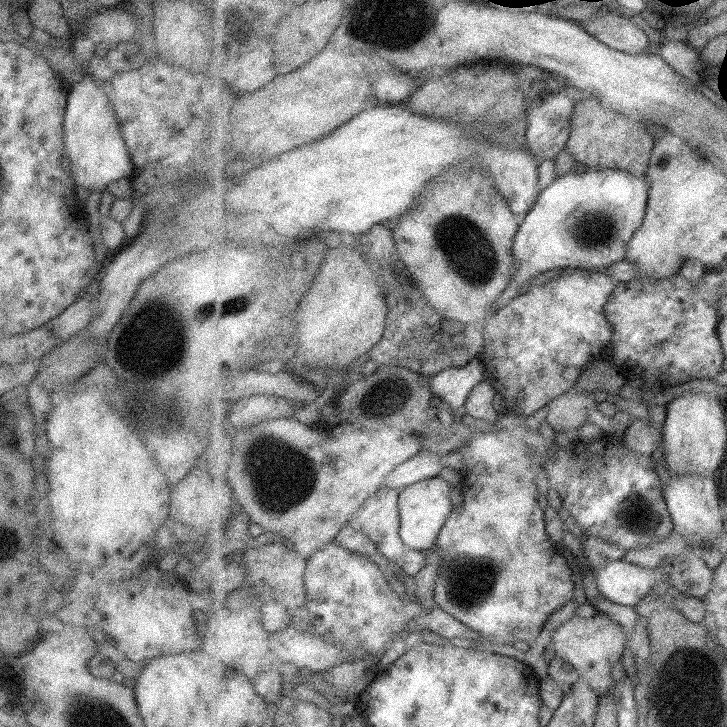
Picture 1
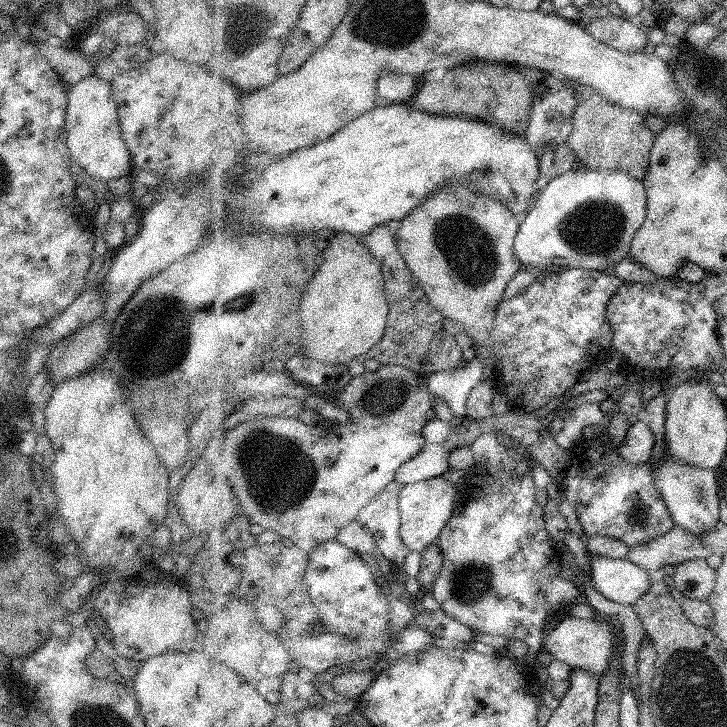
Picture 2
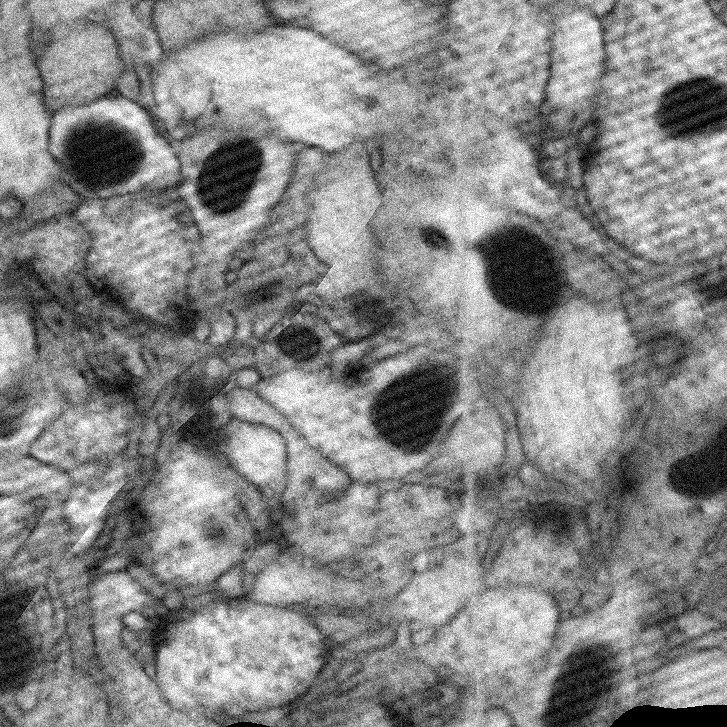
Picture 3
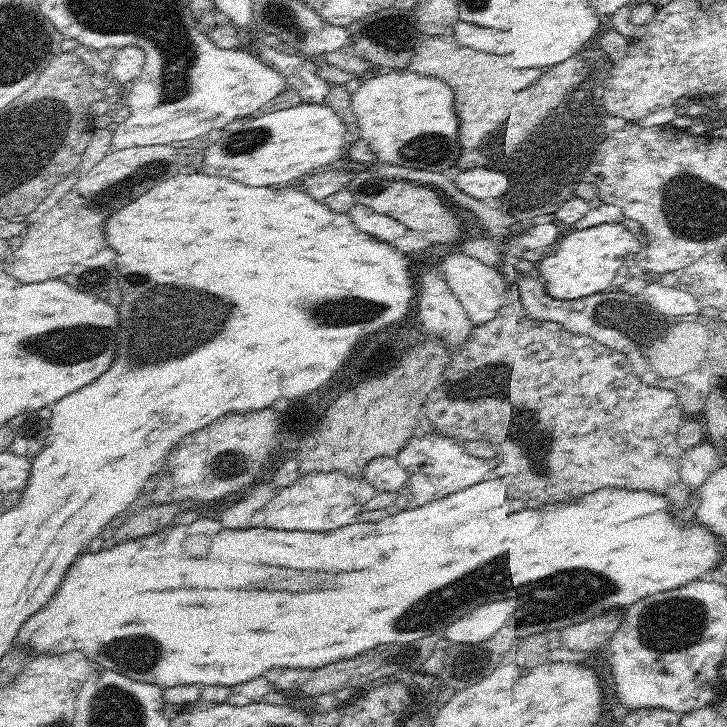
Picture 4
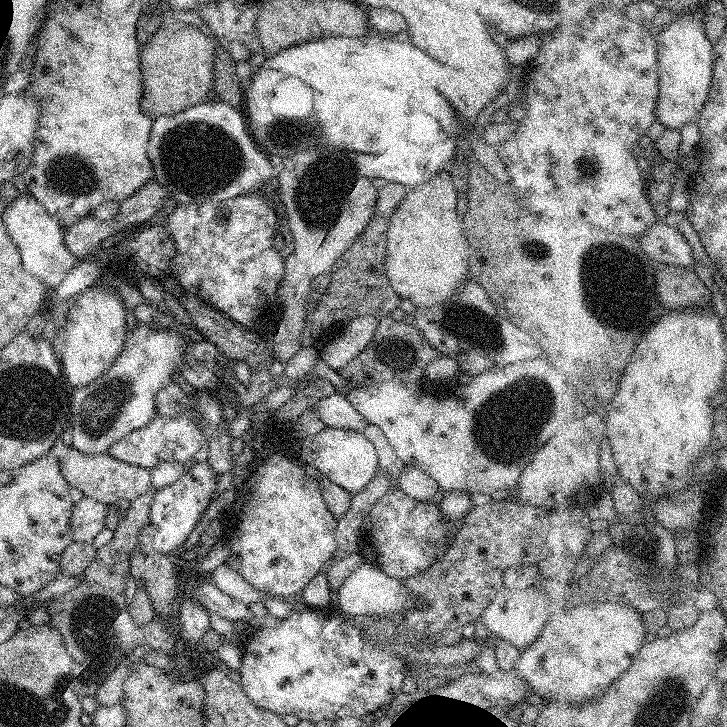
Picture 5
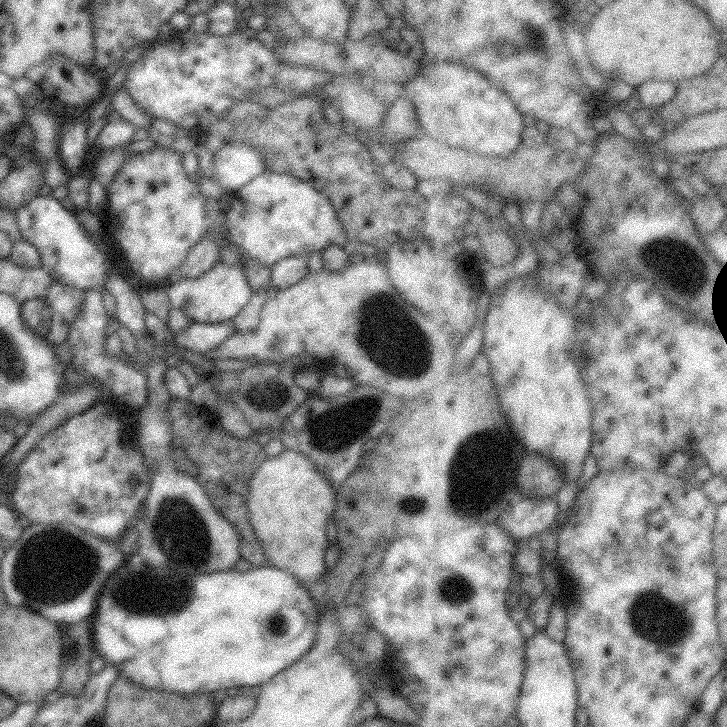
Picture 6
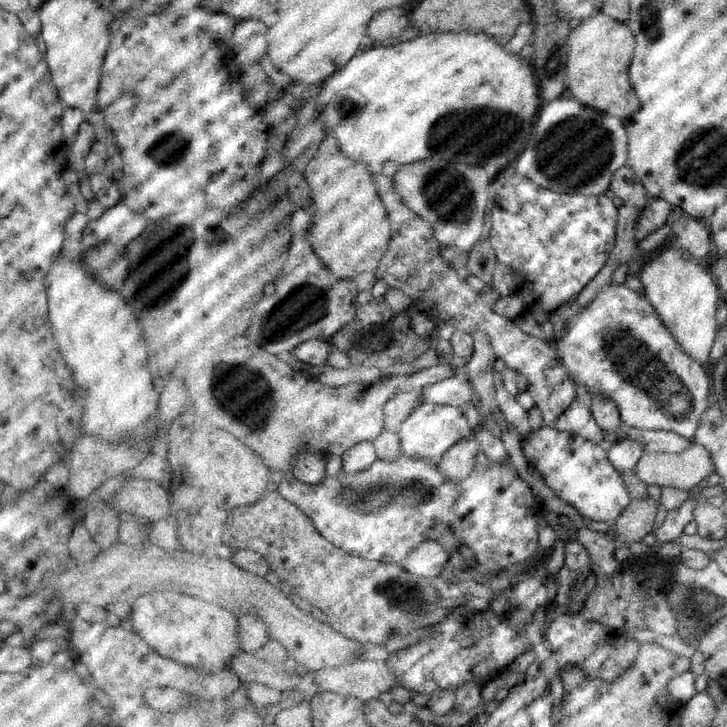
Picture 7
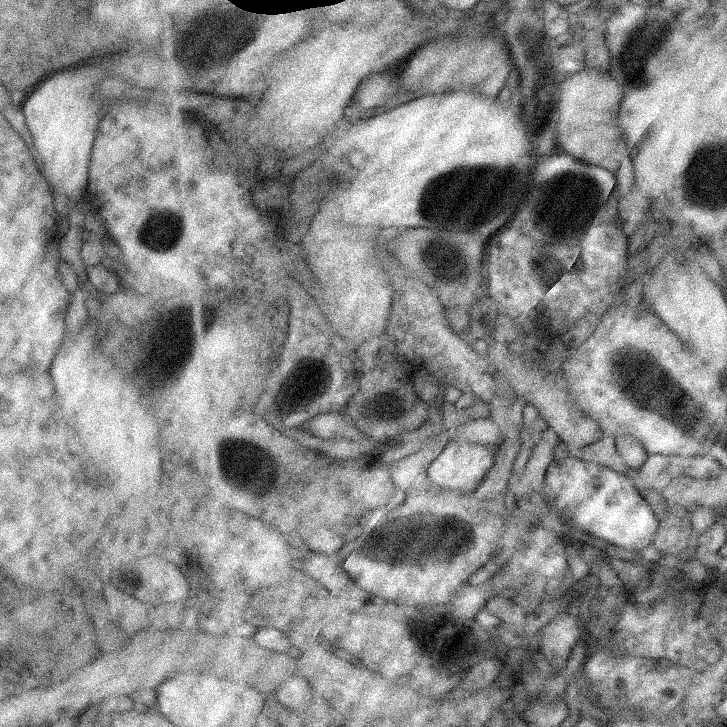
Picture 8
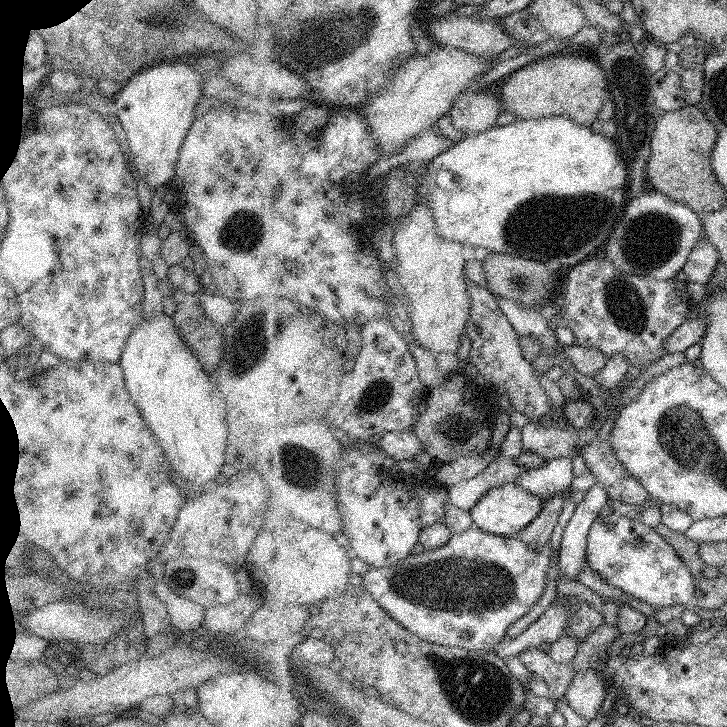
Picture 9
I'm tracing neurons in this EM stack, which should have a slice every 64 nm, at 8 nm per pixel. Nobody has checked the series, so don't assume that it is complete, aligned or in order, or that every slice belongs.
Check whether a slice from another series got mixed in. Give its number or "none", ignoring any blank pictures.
4

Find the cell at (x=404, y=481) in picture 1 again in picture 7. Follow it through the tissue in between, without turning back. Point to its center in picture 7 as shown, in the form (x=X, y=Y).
(x=452, y=391)

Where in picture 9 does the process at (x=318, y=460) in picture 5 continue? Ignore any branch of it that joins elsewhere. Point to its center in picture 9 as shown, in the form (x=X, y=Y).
(x=506, y=510)

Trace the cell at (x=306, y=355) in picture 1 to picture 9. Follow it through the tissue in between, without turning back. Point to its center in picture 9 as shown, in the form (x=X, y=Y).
(x=433, y=271)

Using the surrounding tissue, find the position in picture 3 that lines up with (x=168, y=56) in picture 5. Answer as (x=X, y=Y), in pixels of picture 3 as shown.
(x=64, y=52)

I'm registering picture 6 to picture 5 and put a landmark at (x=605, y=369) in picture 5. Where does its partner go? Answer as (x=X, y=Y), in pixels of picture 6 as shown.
(x=478, y=385)

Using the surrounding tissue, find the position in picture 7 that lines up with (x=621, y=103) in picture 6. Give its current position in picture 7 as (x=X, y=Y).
(x=34, y=650)

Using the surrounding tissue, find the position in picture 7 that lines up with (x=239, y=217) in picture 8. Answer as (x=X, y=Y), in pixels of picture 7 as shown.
(x=247, y=138)

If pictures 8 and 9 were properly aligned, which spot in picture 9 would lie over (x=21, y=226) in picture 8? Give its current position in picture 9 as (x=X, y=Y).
(x=103, y=219)

